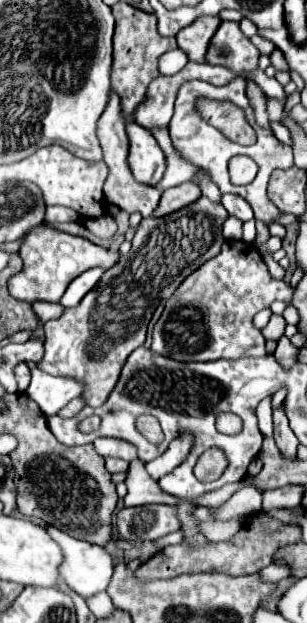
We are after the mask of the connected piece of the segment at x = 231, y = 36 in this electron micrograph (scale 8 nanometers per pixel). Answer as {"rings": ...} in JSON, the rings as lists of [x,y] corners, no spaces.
{"rings":[[[222,21],[218,33],[210,41],[208,63],[226,65],[234,69],[238,75],[254,81],[266,96],[274,97],[286,103],[284,87],[275,78],[268,77],[264,71],[256,67],[260,51],[252,45],[252,41],[240,31],[240,25],[234,21]]]}

